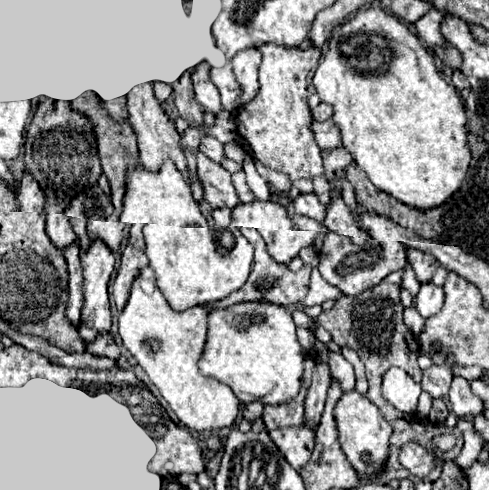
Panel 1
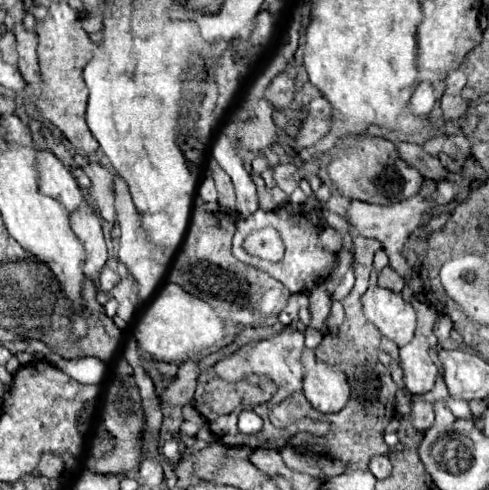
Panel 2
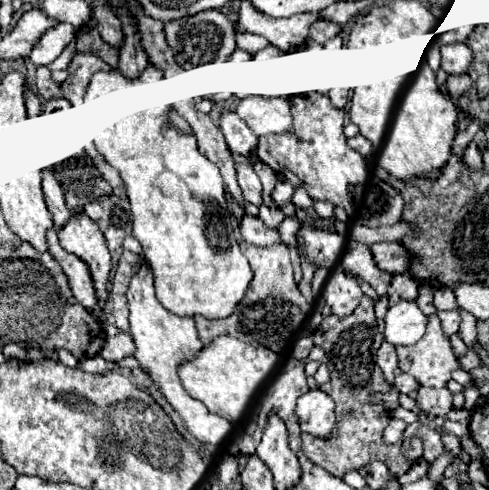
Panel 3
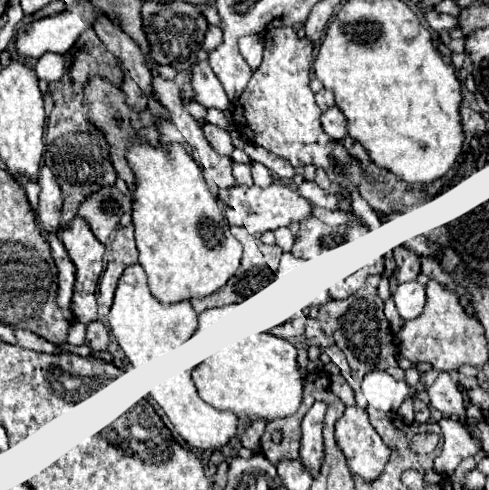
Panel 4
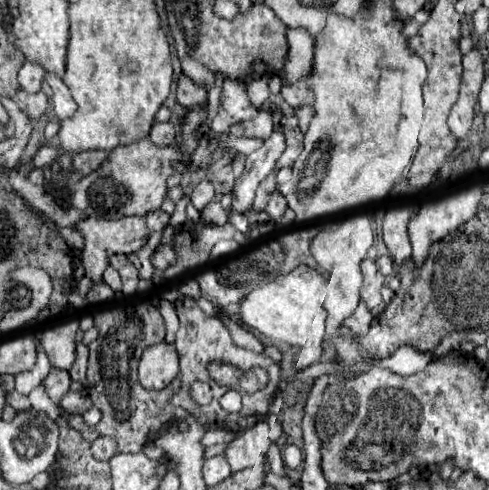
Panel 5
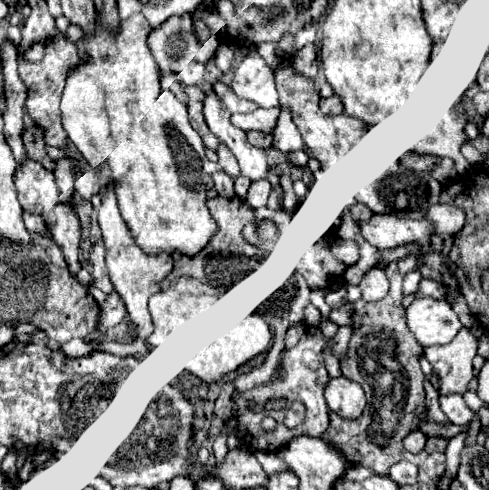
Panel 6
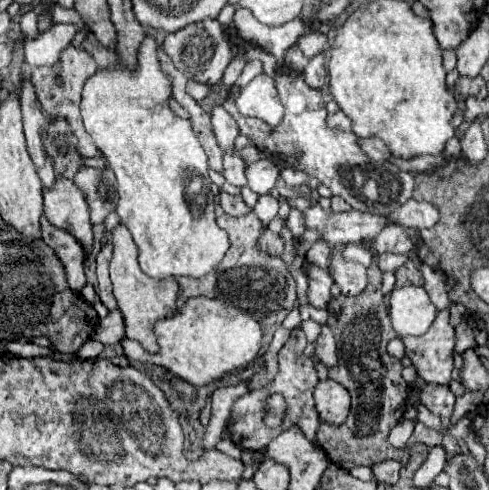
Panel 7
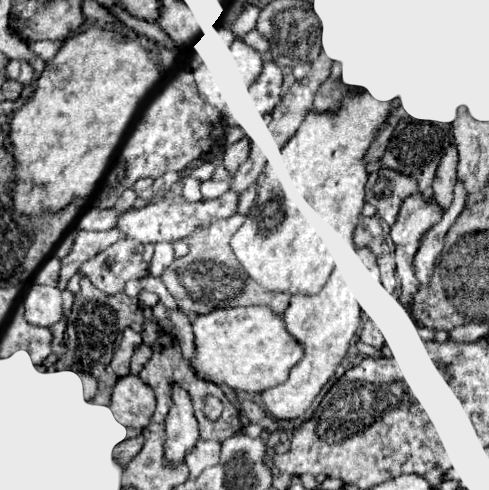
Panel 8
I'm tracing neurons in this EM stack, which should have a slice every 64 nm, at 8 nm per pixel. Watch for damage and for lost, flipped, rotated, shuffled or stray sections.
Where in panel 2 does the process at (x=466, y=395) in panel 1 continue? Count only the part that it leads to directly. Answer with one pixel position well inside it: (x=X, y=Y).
(x=422, y=412)

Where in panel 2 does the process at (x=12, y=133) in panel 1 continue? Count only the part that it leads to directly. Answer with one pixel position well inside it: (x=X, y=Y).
(x=40, y=225)

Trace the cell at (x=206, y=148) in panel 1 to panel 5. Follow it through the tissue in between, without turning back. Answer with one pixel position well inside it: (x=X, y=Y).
(x=266, y=188)

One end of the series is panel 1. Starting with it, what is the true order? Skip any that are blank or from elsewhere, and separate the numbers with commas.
1, 4, 8, 3, 7, 6, 5, 2

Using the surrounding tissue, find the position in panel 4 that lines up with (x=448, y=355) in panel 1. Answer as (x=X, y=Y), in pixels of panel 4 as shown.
(x=430, y=353)

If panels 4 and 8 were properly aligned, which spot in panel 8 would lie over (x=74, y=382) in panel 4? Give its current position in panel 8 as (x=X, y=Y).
(x=396, y=388)

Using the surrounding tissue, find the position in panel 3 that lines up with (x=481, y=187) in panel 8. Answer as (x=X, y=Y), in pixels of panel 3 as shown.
(x=21, y=221)

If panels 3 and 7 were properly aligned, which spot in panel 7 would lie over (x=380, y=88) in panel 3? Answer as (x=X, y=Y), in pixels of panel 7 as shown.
(x=357, y=61)

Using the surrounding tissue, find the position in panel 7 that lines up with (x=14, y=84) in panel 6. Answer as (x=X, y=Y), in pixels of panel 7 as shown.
(x=27, y=83)

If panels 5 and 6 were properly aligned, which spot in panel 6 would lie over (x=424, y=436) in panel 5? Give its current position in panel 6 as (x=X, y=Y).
(x=50, y=415)

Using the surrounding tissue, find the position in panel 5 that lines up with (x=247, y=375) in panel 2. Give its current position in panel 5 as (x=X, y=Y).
(x=232, y=354)

